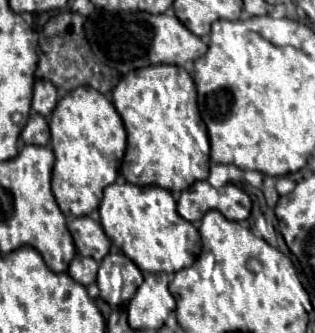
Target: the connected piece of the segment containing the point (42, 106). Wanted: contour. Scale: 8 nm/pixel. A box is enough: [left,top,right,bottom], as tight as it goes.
[32,81,58,117]

